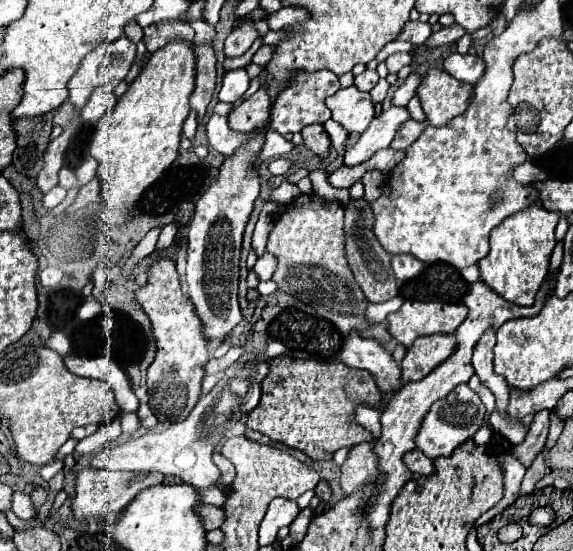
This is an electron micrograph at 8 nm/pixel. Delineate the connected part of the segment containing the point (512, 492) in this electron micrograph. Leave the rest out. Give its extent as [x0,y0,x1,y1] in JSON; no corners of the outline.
[473,451,526,529]

